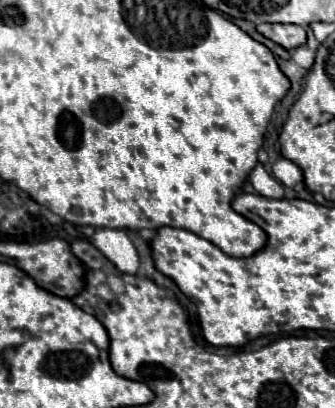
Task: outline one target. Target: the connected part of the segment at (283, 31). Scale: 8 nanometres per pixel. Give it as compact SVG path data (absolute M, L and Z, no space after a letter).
M257 24L257 32L261 32L265 38L273 40L275 44L283 46L285 50L293 50L301 44L305 44L305 28L297 24Z

